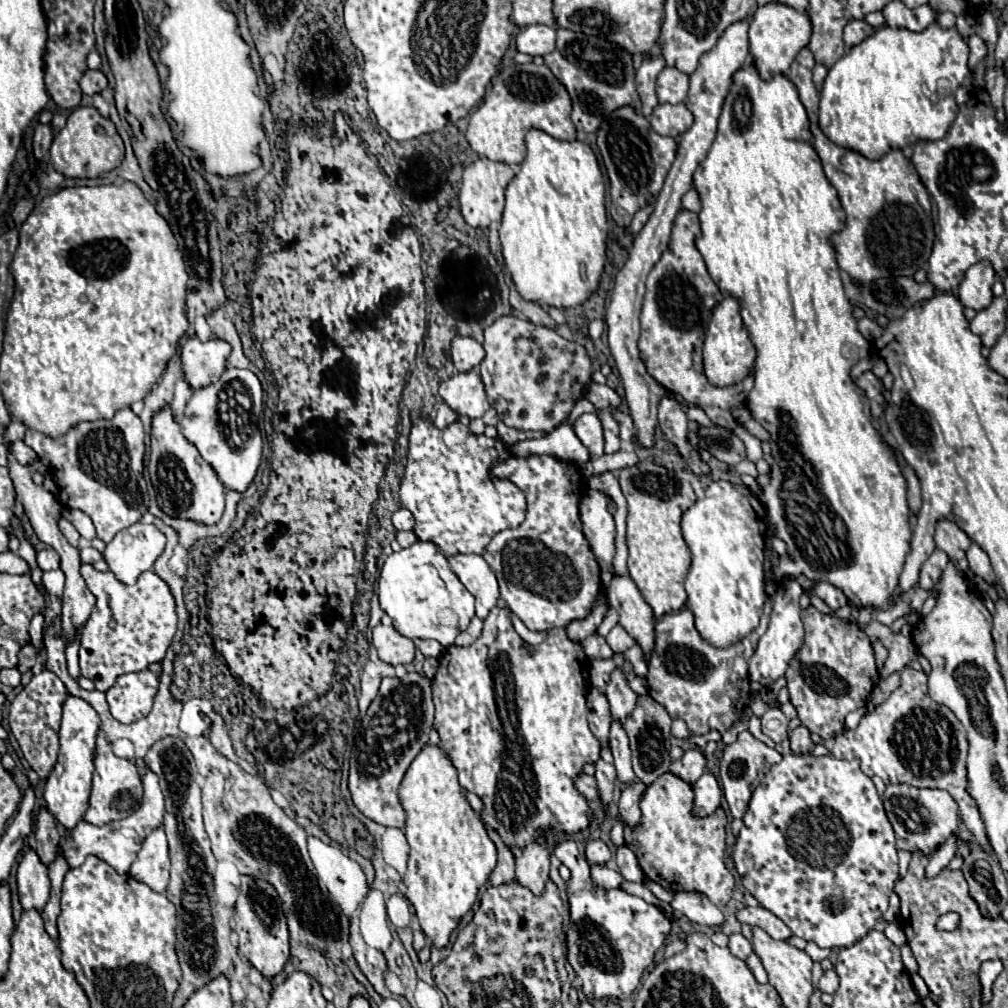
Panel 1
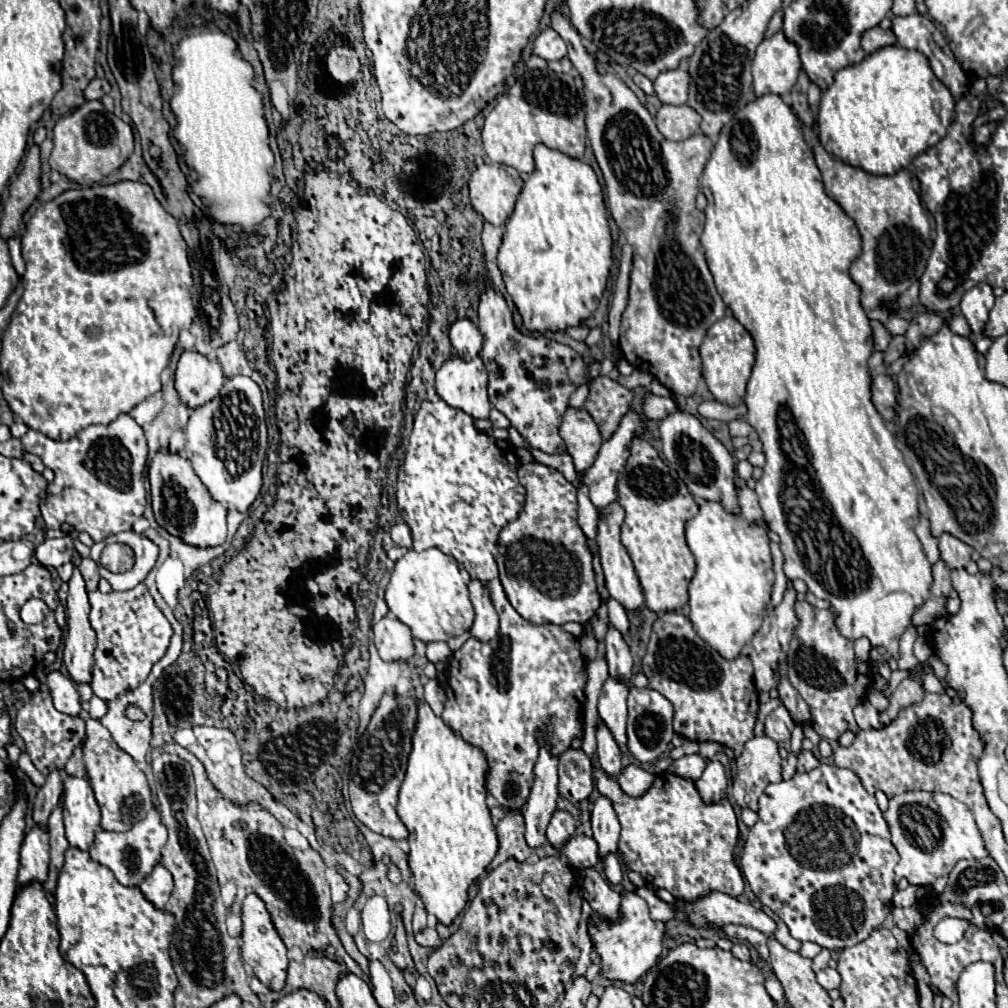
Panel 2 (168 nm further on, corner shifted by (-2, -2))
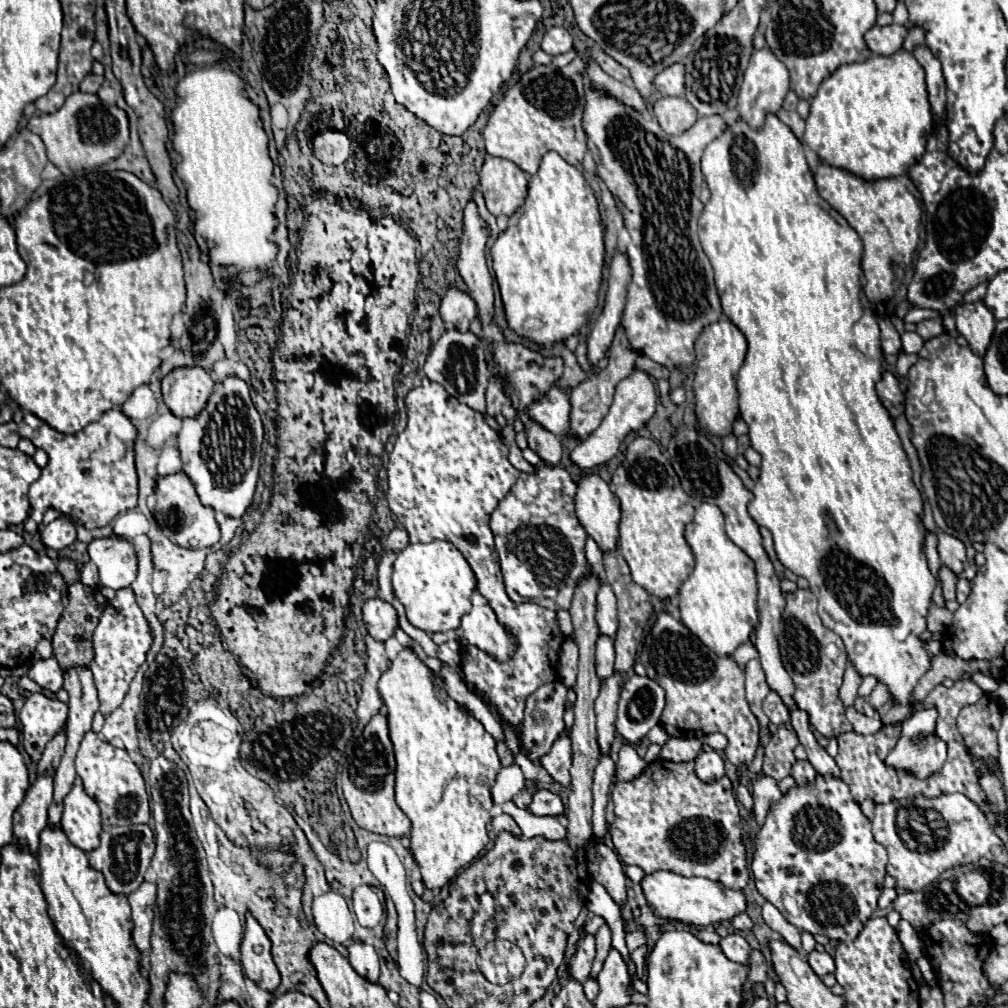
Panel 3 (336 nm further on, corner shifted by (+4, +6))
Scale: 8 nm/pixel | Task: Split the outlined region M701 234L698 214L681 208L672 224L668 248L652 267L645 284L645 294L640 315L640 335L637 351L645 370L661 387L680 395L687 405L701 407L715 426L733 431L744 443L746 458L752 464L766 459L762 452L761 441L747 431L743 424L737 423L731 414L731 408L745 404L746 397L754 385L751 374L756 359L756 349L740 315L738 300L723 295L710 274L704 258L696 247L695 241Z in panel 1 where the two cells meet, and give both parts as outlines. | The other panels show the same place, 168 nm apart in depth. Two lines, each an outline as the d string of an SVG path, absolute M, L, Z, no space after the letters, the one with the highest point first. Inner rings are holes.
M681 208L672 224L668 248L652 267L645 284L645 294L640 315L640 335L637 351L645 370L661 387L680 395L687 405L701 407L715 426L733 431L744 443L746 458L752 464L766 459L761 441L737 423L731 408L745 404L746 397L754 385L753 374L747 375L737 384L716 387L708 381L703 368L703 346L706 328L714 308L722 302L724 295L708 274L704 258L695 241L701 234L698 214Z
M724 295L722 302L714 308L712 318L706 328L703 346L704 374L711 385L728 387L742 381L751 374L756 359L756 349L740 315L738 300Z

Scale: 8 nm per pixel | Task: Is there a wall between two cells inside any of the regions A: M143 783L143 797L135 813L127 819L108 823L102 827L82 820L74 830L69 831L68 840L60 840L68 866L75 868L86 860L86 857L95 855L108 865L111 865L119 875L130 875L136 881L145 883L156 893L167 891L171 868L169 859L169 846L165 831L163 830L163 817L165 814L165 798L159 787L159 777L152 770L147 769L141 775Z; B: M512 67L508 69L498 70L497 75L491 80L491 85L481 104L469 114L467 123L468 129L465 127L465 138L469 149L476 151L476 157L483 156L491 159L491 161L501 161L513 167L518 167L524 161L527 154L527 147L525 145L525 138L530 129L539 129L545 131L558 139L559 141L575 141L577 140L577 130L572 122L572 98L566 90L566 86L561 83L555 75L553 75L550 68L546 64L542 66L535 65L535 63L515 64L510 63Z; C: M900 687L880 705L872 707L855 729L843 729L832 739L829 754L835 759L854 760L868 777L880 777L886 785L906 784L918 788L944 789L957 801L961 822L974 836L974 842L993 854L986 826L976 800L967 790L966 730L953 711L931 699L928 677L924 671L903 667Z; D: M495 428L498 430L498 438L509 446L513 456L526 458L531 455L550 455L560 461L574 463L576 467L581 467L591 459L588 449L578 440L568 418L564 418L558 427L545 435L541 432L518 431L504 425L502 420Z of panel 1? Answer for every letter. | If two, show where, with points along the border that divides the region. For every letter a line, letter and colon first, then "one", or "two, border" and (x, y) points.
A: two, border (162, 825), (158, 826), (141, 843), (140, 850), (130, 865), (129, 873)
B: one
C: one
D: two, border (544, 435), (538, 438), (523, 438), (508, 445)

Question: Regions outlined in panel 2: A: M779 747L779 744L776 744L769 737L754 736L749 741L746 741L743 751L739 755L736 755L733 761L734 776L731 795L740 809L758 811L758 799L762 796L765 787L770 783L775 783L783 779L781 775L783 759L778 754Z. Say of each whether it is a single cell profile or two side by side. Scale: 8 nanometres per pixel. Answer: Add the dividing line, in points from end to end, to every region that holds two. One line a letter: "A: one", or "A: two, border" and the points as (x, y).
A: one

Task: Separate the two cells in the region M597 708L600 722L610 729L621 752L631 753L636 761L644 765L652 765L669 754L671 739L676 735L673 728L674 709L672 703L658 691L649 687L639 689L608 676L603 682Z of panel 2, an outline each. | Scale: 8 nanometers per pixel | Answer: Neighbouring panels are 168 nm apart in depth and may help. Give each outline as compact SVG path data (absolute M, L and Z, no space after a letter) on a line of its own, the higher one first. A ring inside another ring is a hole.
M608 676L598 698L600 722L610 729L621 752L629 752L627 745L627 696L630 684Z
M629 686L627 696L627 745L629 753L644 765L652 765L658 759L669 754L669 745L673 736L674 709L672 703L658 691L645 687Z

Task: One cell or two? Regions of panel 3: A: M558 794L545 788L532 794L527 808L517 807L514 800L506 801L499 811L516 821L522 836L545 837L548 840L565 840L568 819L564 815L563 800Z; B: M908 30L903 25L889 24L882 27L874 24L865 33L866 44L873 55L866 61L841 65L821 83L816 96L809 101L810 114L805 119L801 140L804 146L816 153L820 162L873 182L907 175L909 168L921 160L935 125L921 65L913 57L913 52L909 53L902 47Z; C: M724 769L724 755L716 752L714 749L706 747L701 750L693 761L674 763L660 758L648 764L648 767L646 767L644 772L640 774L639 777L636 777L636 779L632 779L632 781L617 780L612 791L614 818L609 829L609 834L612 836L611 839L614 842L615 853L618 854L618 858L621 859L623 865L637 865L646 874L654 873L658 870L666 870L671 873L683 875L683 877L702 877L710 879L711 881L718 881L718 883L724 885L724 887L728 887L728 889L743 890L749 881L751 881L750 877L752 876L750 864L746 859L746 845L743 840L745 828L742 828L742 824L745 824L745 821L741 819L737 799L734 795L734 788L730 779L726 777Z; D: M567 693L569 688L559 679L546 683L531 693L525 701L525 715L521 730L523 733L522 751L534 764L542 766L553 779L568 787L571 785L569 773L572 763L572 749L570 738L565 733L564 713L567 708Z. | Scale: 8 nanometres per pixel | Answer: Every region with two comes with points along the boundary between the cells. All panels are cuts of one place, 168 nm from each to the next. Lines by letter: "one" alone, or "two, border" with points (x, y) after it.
A: two, border (526, 808), (537, 815), (563, 814)
B: two, border (902, 48), (888, 56), (873, 54)
C: two, border (695, 760), (695, 773), (702, 780), (712, 782), (720, 778), (724, 773)
D: two, border (563, 734), (538, 758), (539, 763)

